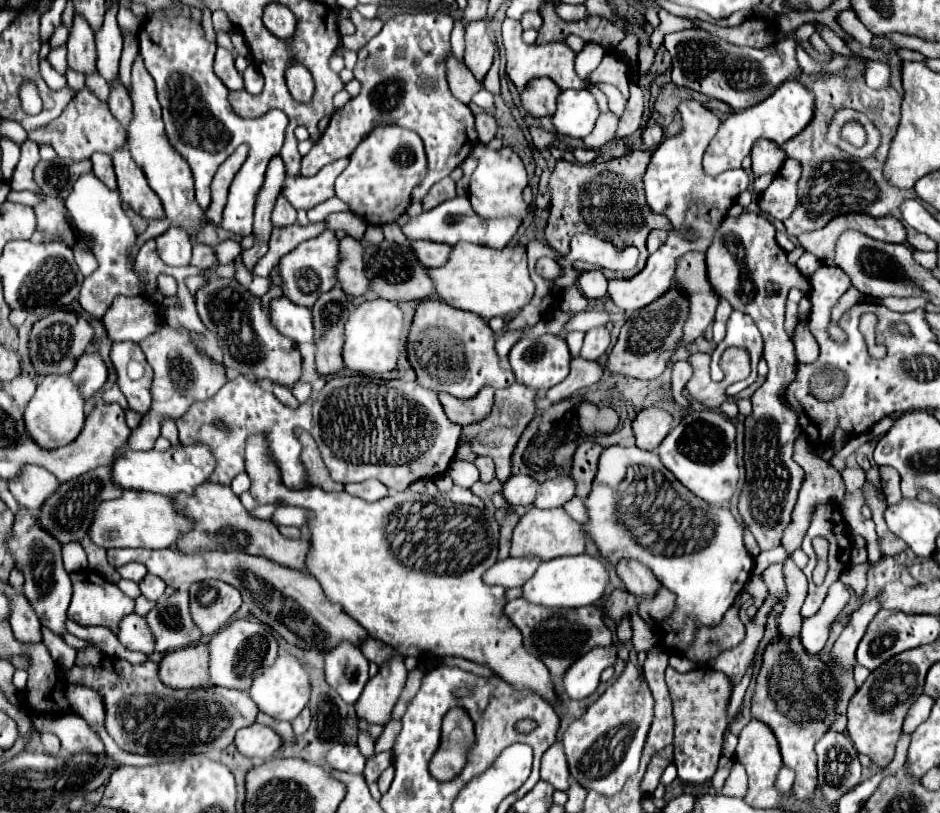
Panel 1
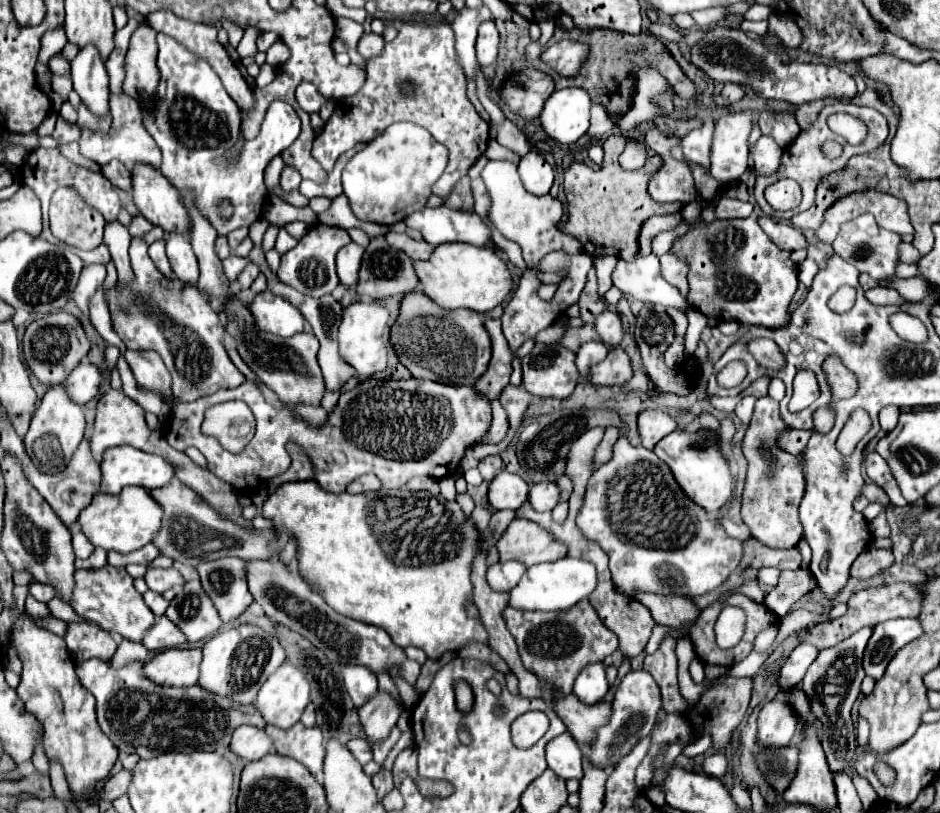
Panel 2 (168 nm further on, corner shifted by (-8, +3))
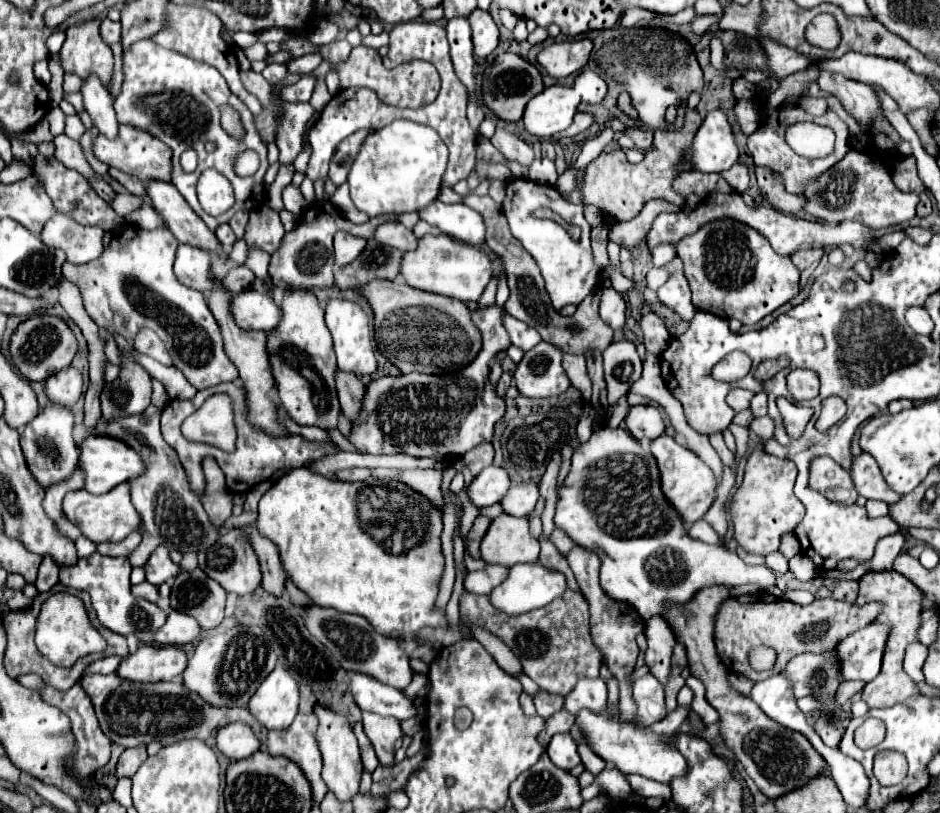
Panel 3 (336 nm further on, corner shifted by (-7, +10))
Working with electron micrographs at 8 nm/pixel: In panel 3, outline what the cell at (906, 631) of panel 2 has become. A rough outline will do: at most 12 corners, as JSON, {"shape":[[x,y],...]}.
{"shape":[[871,622],[839,642],[845,680],[871,682],[891,624]]}

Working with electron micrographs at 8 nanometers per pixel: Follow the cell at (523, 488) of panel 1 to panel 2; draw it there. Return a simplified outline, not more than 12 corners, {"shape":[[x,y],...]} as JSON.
{"shape":[[500,471],[488,487],[488,503],[516,511],[526,503],[528,483]]}

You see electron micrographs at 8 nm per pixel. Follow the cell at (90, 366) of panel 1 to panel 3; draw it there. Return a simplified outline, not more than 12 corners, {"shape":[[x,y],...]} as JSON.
{"shape":[[69,366],[45,380],[51,402],[73,406],[83,376]]}

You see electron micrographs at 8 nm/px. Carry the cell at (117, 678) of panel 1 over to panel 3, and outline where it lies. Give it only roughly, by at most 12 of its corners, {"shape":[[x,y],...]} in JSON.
{"shape":[[85,674],[103,734],[123,748],[209,742],[239,708],[181,682]]}

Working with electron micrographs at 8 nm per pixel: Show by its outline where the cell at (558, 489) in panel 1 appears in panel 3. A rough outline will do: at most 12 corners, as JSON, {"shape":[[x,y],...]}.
{"shape":[[537,482],[513,484],[503,498],[511,516],[529,516],[539,502]]}

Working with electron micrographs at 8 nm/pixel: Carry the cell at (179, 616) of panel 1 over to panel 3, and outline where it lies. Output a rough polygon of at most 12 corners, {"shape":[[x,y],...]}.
{"shape":[[203,570],[181,572],[171,608],[217,628],[225,592]]}

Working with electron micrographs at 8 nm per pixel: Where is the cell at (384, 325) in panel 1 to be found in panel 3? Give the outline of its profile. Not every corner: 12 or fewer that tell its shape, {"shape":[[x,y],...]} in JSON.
{"shape":[[329,300],[325,322],[337,366],[355,376],[377,370],[373,314]]}

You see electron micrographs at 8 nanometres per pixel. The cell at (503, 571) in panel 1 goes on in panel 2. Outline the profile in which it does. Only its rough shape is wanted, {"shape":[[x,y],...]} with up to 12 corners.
{"shape":[[518,561],[488,567],[492,591],[516,587],[524,569]]}

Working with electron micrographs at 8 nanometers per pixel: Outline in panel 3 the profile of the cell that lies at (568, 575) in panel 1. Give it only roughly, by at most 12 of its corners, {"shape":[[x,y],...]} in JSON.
{"shape":[[511,566],[489,594],[509,616],[547,606],[567,590],[561,570]]}

